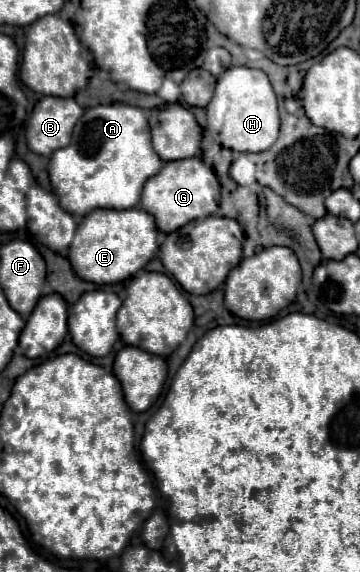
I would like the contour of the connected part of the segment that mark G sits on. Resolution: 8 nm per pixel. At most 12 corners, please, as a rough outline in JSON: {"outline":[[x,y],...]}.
{"outline":[[199,157],[147,179],[159,231],[215,215],[221,185]]}

